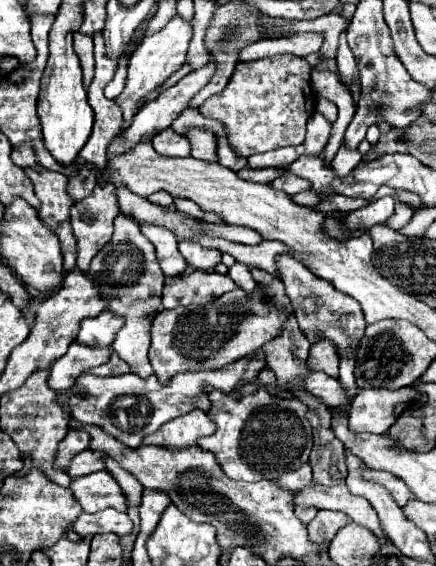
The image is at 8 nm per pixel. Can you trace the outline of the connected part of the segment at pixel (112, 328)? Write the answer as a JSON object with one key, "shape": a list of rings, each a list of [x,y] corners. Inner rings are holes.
{"shape":[[[103,311],[99,317],[85,319],[81,323],[77,341],[89,347],[109,347],[123,325],[125,321],[119,319],[119,315],[111,311]]]}

